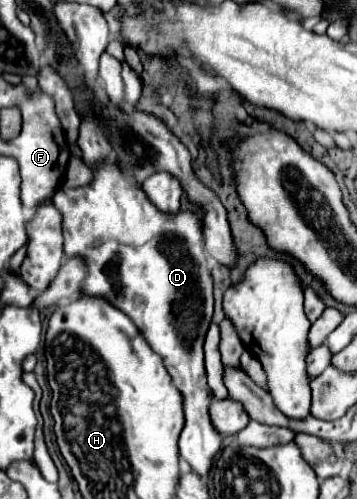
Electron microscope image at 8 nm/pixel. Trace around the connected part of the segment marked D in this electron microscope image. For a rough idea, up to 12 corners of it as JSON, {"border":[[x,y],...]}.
{"border":[[104,158],[60,188],[80,292],[122,310],[184,396],[206,478],[212,272],[202,210],[162,214]]}

